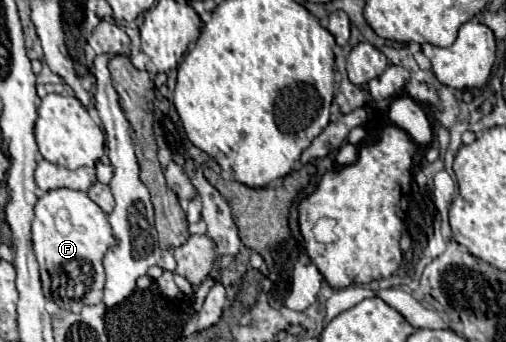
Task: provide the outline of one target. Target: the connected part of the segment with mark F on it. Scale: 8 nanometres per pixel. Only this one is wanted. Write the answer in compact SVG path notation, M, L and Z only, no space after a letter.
M69 188L49 190L40 196L35 204L33 220L33 248L35 258L41 266L41 282L45 298L57 306L81 312L83 306L99 304L103 300L103 254L115 244L111 226L103 210L87 196Z

